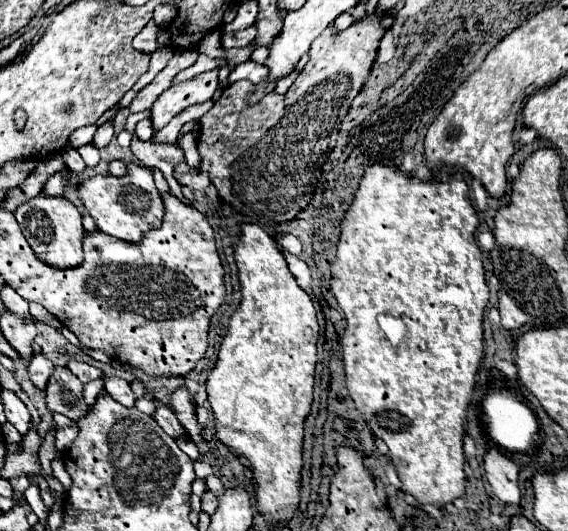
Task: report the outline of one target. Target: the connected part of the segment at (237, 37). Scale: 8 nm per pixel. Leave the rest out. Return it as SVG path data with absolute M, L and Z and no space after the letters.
M251 24L251 26L245 28L245 30L225 34L225 36L221 38L221 44L223 44L223 48L233 48L233 46L241 48L241 46L247 46L249 42L253 42L255 36L257 36L257 24Z

